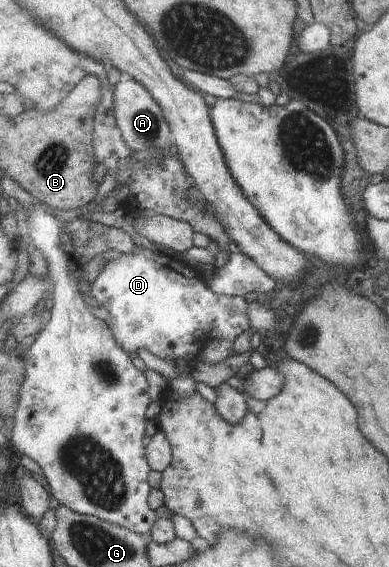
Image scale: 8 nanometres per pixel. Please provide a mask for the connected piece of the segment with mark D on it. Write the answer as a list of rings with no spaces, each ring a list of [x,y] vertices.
[[[136,245],[132,253],[120,252],[114,259],[106,261],[103,270],[94,280],[92,296],[99,306],[108,311],[112,320],[110,331],[123,350],[128,353],[138,353],[140,349],[146,349],[170,364],[180,359],[189,359],[190,365],[222,363],[234,353],[236,349],[234,343],[240,337],[240,333],[250,329],[249,303],[246,299],[242,296],[220,297],[204,283],[202,273],[190,267],[182,259],[140,245]]]

